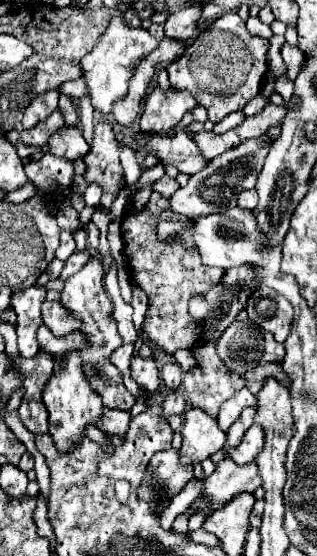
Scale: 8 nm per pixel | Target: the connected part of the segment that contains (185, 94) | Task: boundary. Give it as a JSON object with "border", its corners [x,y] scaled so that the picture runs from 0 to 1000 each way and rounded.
{"border":[[[492,155],[461,173],[454,201],[442,205],[442,230],[448,237],[524,241],[612,191],[618,180],[593,162],[555,162],[555,158],[511,162],[505,155]]]}

